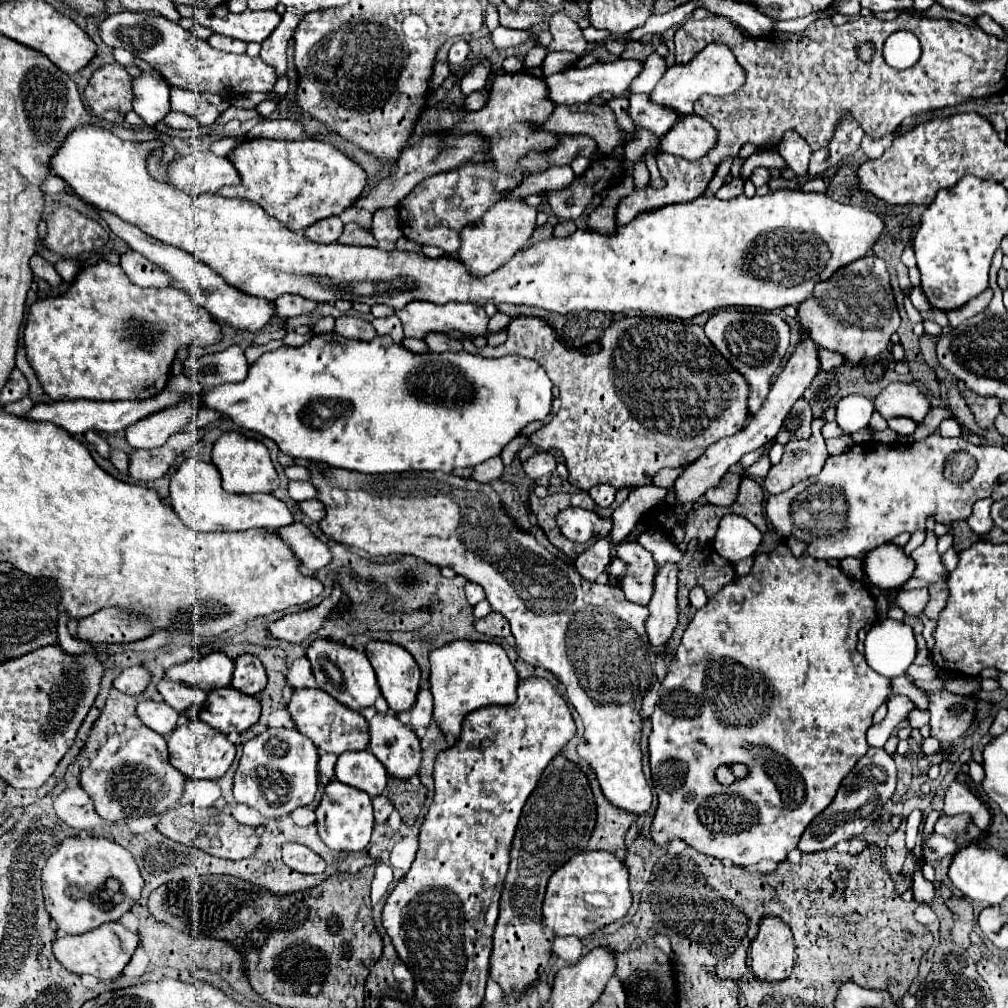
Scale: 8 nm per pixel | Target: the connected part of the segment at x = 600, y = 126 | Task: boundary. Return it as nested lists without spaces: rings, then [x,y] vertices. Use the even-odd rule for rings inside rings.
[[[592,102],[580,106],[556,106],[542,128],[556,136],[586,134],[598,142],[604,154],[610,154],[610,150],[622,142],[612,108],[594,106]]]

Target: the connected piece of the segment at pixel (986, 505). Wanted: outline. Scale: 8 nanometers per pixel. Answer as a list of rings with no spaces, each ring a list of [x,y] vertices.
[[[986,498],[986,500],[980,500],[974,504],[972,514],[966,520],[974,534],[988,534],[992,530],[994,522],[990,518],[990,506],[992,506],[992,498]]]

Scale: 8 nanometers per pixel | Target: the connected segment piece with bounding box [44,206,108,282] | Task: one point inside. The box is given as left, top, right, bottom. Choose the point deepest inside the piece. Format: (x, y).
(70, 233)

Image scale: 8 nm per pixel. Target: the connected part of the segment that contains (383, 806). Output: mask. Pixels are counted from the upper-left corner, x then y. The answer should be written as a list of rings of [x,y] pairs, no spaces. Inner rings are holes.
[[[380,794],[380,796],[372,798],[372,806],[374,806],[374,818],[376,818],[376,822],[378,822],[378,824],[380,824],[380,822],[386,822],[388,814],[394,810],[392,802],[390,802],[384,794]]]

